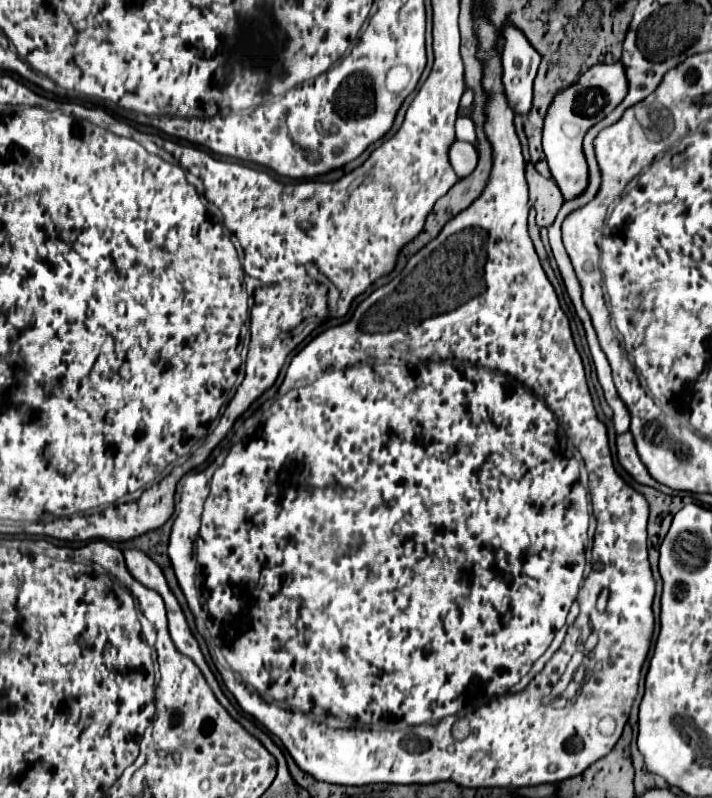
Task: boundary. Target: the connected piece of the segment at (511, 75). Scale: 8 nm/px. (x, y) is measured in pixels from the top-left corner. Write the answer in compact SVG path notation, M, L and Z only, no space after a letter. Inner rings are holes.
M505 26L505 50L501 56L503 64L503 86L509 108L527 116L533 102L533 78L539 68L541 56L529 44L529 40L513 26Z

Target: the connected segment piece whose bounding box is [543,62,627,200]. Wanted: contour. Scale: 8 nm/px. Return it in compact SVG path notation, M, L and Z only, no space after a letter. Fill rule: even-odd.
M597 64L585 70L571 86L559 90L549 104L543 126L543 152L553 180L557 182L565 200L579 196L587 186L587 162L581 150L585 132L603 120L625 98L625 70L617 64Z

